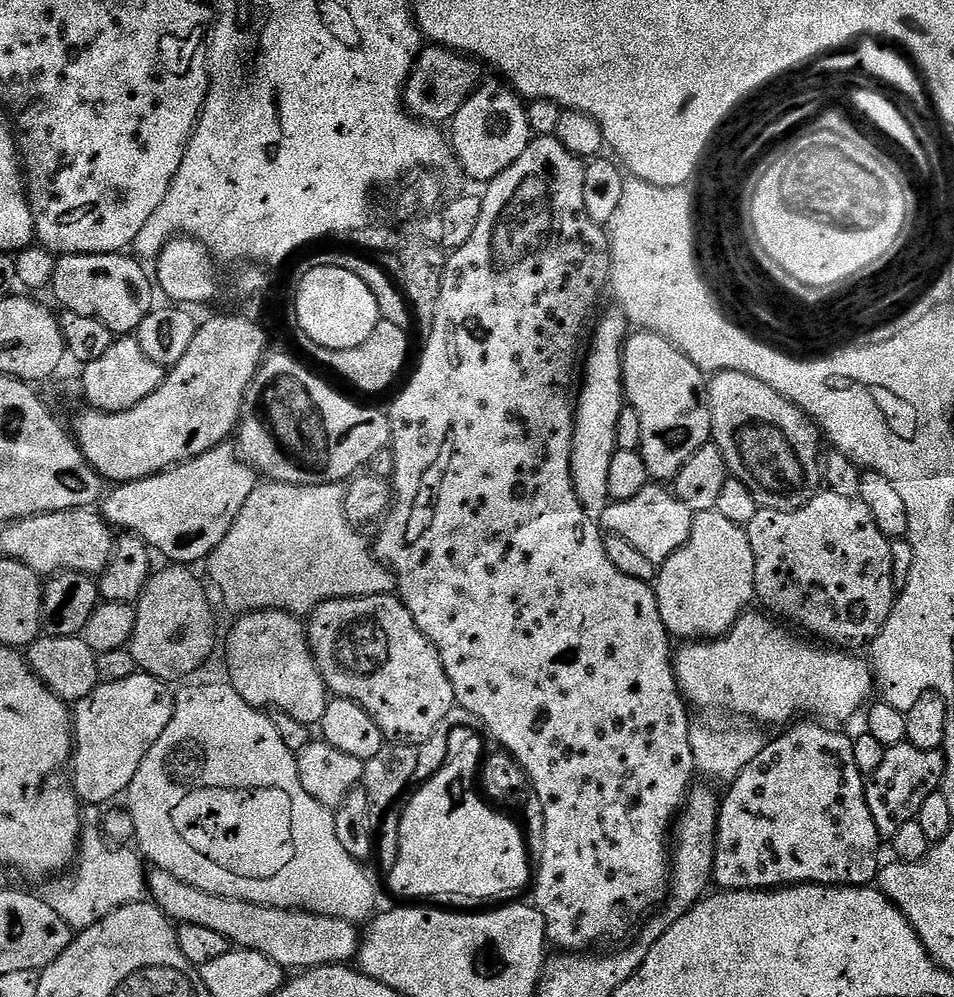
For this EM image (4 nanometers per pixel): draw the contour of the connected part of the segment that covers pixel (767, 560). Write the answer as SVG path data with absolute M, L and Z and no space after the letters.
M821 490L810 502L806 502L806 506L795 508L793 512L779 512L773 508L760 507L758 514L754 514L754 518L746 525L746 531L754 554L756 600L764 603L769 608L765 609L773 617L779 618L789 625L797 624L798 627L805 628L806 631L813 632L814 635L821 636L824 640L829 640L829 642L824 642L832 646L852 646L848 644L864 643L867 645L875 640L877 634L882 630L886 618L890 618L892 605L895 604L898 595L898 585L894 578L894 566L892 565L892 540L884 536L882 530L878 530L878 522L874 522L874 514L870 514L870 506L866 506L866 502L862 502L854 496L834 494L831 490Z

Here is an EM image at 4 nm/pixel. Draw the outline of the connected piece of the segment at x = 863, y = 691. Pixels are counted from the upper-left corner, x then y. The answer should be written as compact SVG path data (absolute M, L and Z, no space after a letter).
M755 610L749 611L740 617L726 635L708 638L703 642L684 642L675 649L676 680L680 683L680 691L684 693L685 701L689 705L725 708L726 711L737 712L740 716L749 716L760 724L788 726L797 718L803 717L800 716L803 712L817 712L820 715L817 717L824 722L848 720L860 707L863 709L873 699L874 671L867 659L859 660L858 657L851 656L848 653L851 651L848 650L815 648L814 645L791 636L787 632L789 629L771 615L763 615L759 616Z

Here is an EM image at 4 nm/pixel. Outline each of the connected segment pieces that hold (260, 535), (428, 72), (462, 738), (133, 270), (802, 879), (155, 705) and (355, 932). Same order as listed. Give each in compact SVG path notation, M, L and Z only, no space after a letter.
M257 483L246 498L246 506L238 514L234 526L208 555L206 567L224 599L235 614L265 612L273 608L307 617L327 600L349 600L355 596L387 596L396 592L396 578L374 555L361 533L346 518L345 485Z
M428 46L420 53L420 57L416 60L416 65L412 67L412 73L408 75L408 82L404 86L404 107L412 113L418 120L425 121L437 126L451 121L463 104L466 103L468 97L477 89L481 83L480 68L481 61L465 56L462 52L455 52L453 48L445 48L443 46Z
M451 729L448 760L433 777L416 788L418 790L409 798L408 805L403 805L397 865L386 876L388 888L394 895L405 896L408 902L432 902L435 896L492 900L495 896L520 892L527 884L529 887L534 872L531 867L528 869L528 848L519 826L510 817L495 812L500 810L478 791L478 773L485 756L484 744L476 730Z
M119 252L89 256L61 255L56 261L50 292L56 295L61 309L97 319L115 334L135 333L142 318L146 318L146 314L153 310L154 284L149 273L148 276L144 273L145 265L139 259L129 256Z
M796 722L791 725L787 730L781 734L777 740L769 739L764 745L762 754L758 754L758 758L754 758L750 762L750 766L746 766L746 770L742 770L742 774L738 774L736 780L731 781L728 793L723 793L720 802L720 817L718 818L718 826L716 827L716 862L714 864L714 870L712 871L714 877L714 884L717 889L727 890L729 892L758 892L761 890L771 890L774 888L782 888L785 886L791 886L794 884L838 884L841 886L868 886L877 879L878 876L878 863L876 864L876 855L880 852L880 843L882 843L882 837L878 826L874 826L874 818L870 814L870 806L866 802L864 797L864 786L866 778L858 770L858 762L854 762L854 746L852 745L853 737L847 736L844 732L835 732L835 727L829 726L824 722L815 722L816 724L800 724L804 722Z
M147 674L122 678L122 682L97 684L85 700L75 705L72 717L74 751L70 761L71 787L88 806L104 806L115 796L123 797L142 758L150 754L150 746L162 738L162 730L174 718L176 696L163 680Z
M152 868L147 878L147 895L151 903L162 909L169 920L177 925L206 926L206 930L222 934L235 947L266 954L266 958L278 962L285 970L322 968L329 964L347 965L357 959L362 932L353 921L222 898L218 894L198 890L161 868Z

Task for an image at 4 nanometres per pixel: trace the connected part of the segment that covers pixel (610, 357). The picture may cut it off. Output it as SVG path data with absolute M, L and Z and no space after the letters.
M617 314L598 324L590 340L590 351L582 364L582 383L578 388L576 425L572 439L572 481L578 502L582 502L588 515L593 518L601 516L610 503L610 486L606 486L606 478L610 474L610 458L614 458L618 451L618 418L626 406L624 342L630 335L629 321L623 315Z

